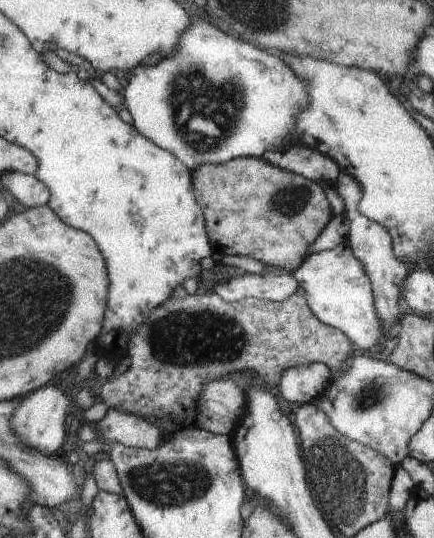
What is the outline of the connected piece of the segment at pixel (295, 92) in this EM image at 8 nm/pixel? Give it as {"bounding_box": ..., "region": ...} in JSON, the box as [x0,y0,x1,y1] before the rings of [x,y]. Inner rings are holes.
{"bounding_box":[122,17,309,174],"region":[[[207,17],[191,18],[189,29],[178,37],[177,49],[167,57],[162,58],[157,65],[138,65],[131,68],[128,72],[128,84],[122,89],[123,106],[130,112],[133,118],[132,127],[134,127],[144,138],[153,142],[158,148],[171,152],[178,160],[187,166],[191,174],[198,167],[205,164],[217,165],[228,162],[238,157],[256,157],[261,156],[268,151],[275,151],[286,140],[294,141],[294,132],[297,132],[297,116],[306,107],[309,102],[307,93],[307,84],[295,77],[294,72],[288,68],[278,57],[270,54],[266,48],[252,46],[246,41],[242,41],[228,33],[222,33],[218,27],[209,22]]]}

